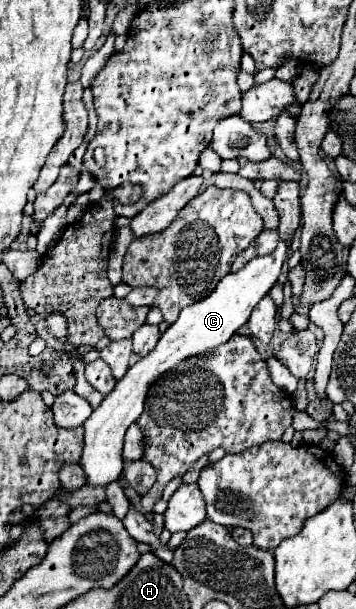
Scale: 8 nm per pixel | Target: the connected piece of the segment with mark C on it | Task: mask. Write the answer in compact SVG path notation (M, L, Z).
M279 241L277 249L273 253L255 257L243 269L223 277L219 281L217 289L209 297L205 297L181 311L179 319L161 335L157 347L147 357L139 359L133 367L129 367L125 377L121 381L117 381L115 389L103 399L103 403L93 411L93 415L83 425L85 427L85 449L83 449L83 457L81 457L81 467L87 475L87 485L107 485L107 483L113 483L119 479L119 475L123 471L123 459L121 459L123 437L125 437L125 431L129 429L129 425L135 423L139 419L139 415L143 413L145 395L147 395L151 383L165 371L173 369L179 361L227 343L249 321L249 315L255 309L255 305L277 283L277 279L281 275L283 259L287 259L287 253L289 253L287 243Z

